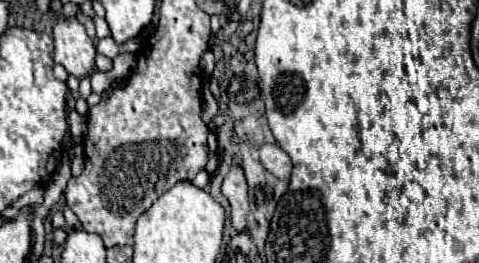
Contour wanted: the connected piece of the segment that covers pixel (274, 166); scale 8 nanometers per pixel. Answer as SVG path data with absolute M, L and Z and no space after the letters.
M263 144L259 148L259 156L261 156L261 164L265 166L265 170L269 170L273 176L281 180L289 180L293 162L287 156L287 152L283 152L277 144Z

